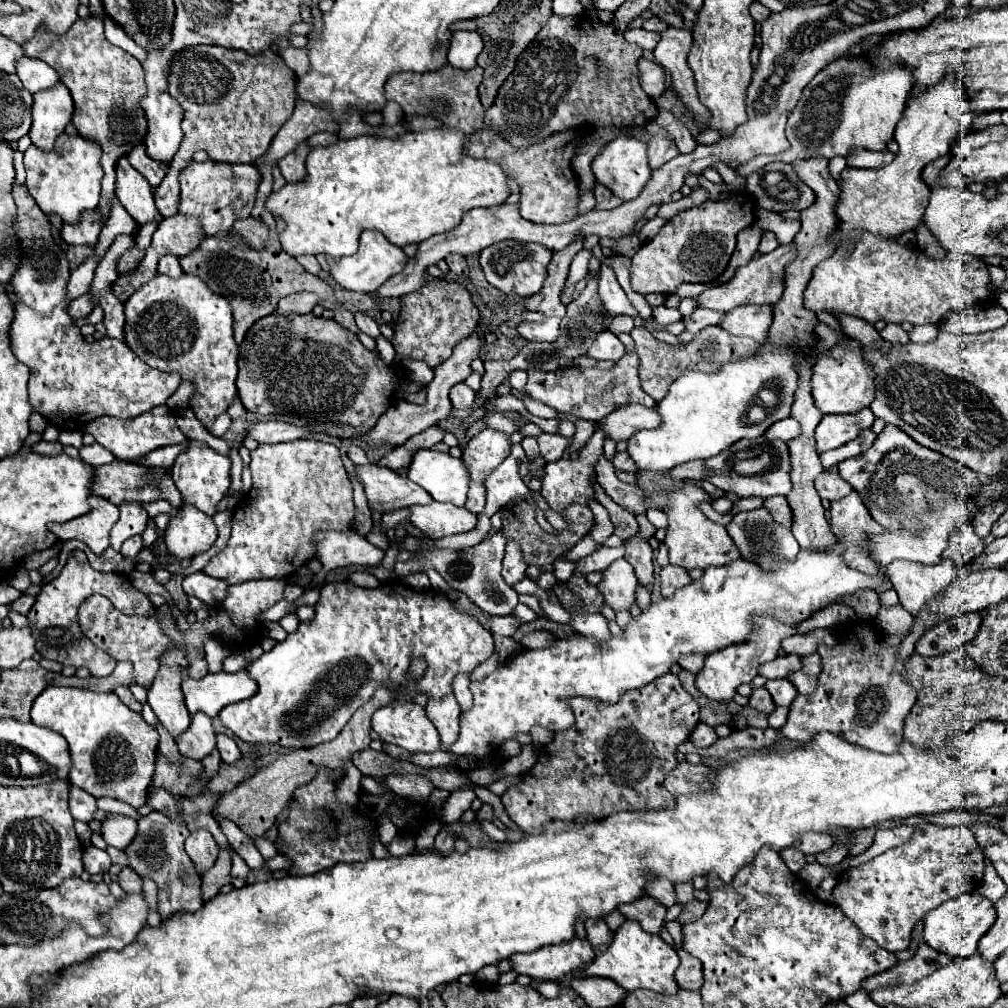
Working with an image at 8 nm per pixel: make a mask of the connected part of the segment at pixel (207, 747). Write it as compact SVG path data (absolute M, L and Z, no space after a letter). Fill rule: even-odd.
M198 712L190 716L190 726L176 738L178 752L182 756L202 760L216 748L216 732L206 714Z

